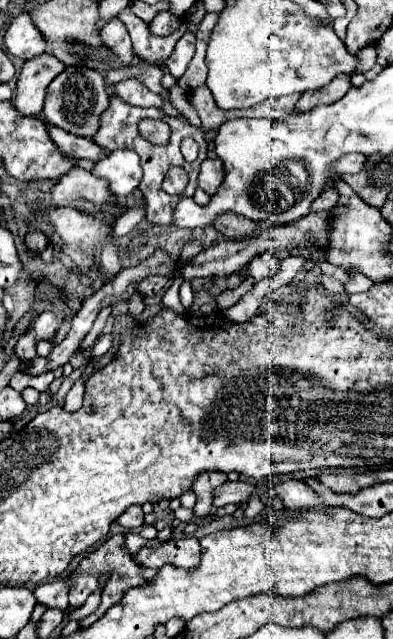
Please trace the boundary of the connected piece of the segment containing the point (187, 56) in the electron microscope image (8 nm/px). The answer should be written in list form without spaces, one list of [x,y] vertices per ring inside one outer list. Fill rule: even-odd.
[[[185,34],[185,36],[175,44],[175,50],[173,50],[171,58],[167,58],[167,62],[165,62],[167,70],[171,72],[171,76],[173,76],[175,80],[179,80],[179,78],[185,74],[187,64],[191,62],[193,54],[195,54],[195,34]]]

